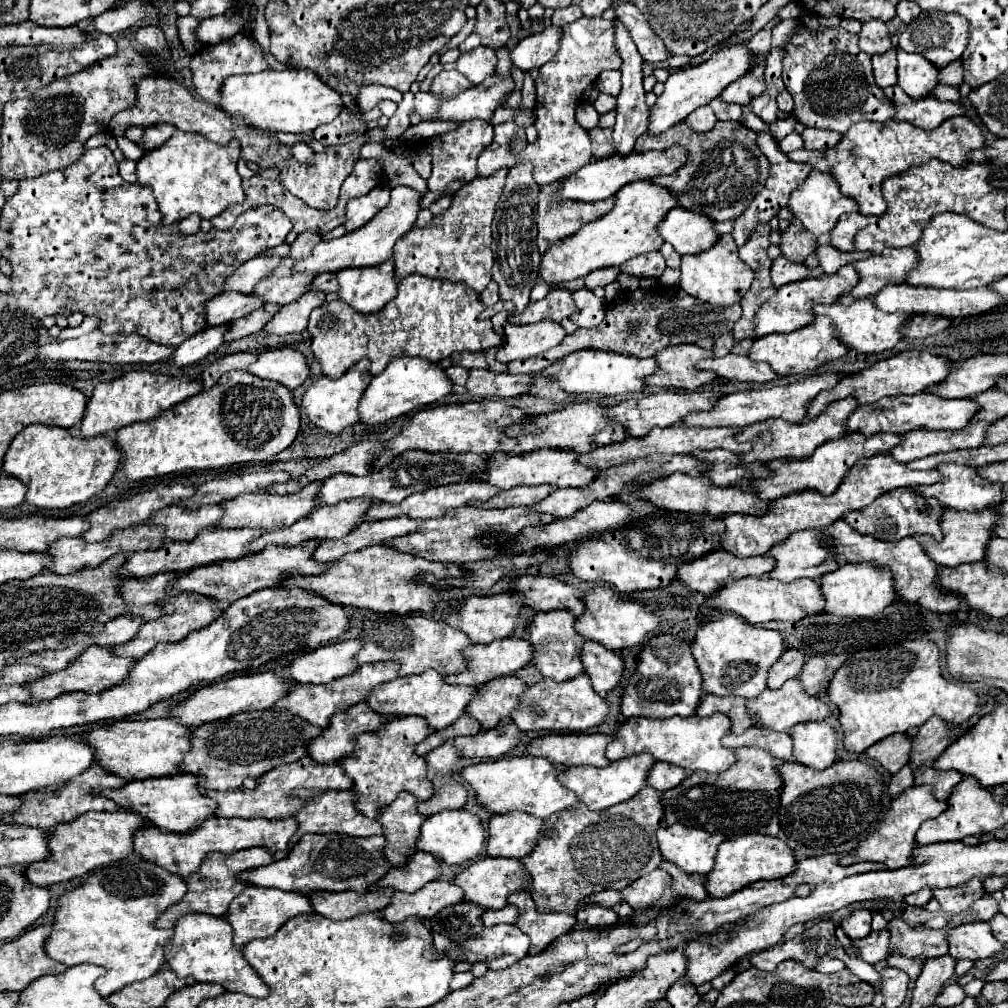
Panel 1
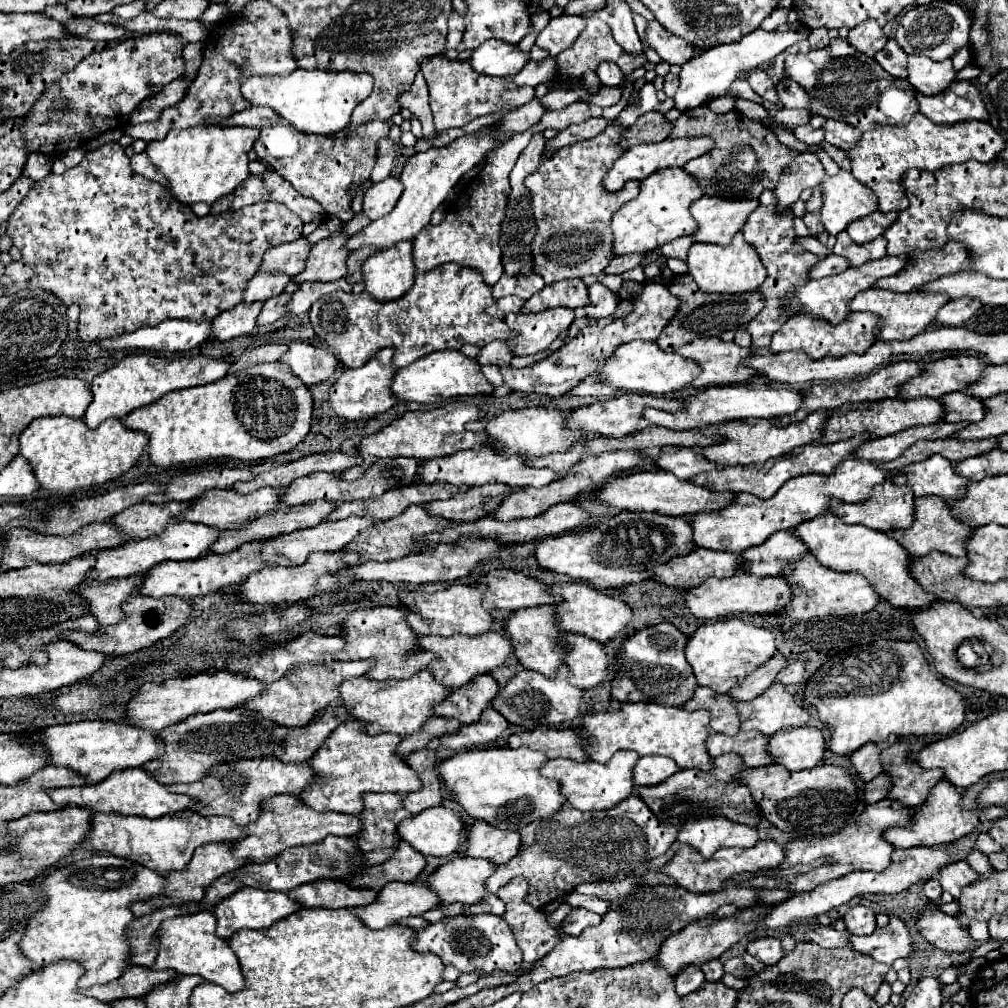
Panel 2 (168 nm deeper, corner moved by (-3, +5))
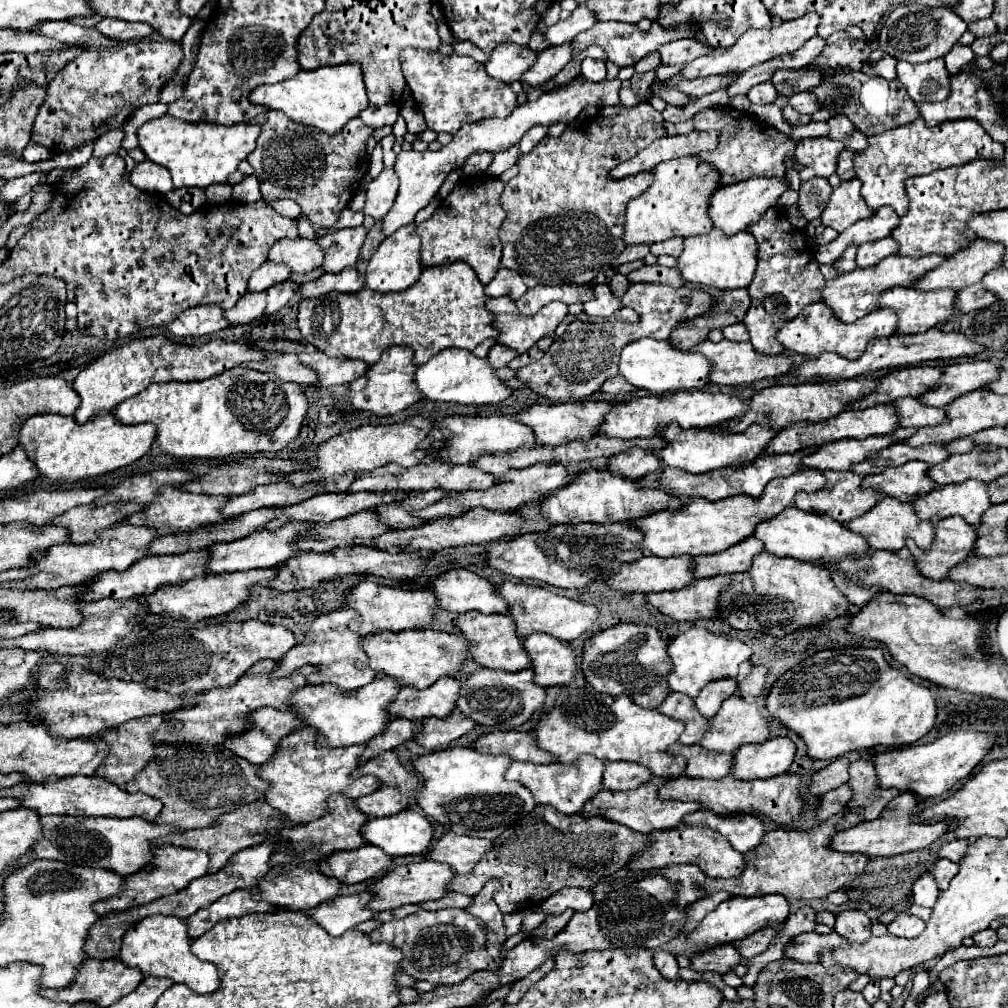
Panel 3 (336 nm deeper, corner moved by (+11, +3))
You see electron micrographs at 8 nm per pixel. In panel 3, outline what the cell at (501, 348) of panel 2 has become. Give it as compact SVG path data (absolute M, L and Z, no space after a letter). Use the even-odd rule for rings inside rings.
M495 343L495 345L489 349L487 361L489 361L489 365L491 365L493 369L497 369L497 367L505 367L505 365L507 365L511 359L515 359L515 357L517 357L515 351L511 351L511 349L505 347L505 345Z

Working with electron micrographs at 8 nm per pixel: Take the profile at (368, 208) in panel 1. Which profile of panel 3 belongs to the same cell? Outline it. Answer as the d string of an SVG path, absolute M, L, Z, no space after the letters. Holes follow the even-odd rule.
M383 169L377 179L373 179L367 187L367 199L363 207L363 215L371 215L373 219L383 219L383 215L391 209L397 195L397 175L393 169Z

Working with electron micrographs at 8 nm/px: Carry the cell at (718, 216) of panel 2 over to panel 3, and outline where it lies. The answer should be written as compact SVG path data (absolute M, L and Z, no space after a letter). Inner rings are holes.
M753 177L749 181L741 181L737 185L729 185L729 187L721 187L715 191L715 195L711 195L709 201L709 219L713 221L715 229L721 229L725 235L735 235L743 229L747 229L749 225L757 223L757 219L763 217L763 213L773 207L777 203L777 197L789 187L787 181L777 181L777 179L763 179L763 177Z

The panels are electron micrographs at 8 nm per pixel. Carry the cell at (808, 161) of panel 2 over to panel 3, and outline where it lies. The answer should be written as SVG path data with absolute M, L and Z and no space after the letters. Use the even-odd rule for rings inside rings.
M827 137L819 139L803 139L797 143L795 159L803 165L815 171L817 177L829 177L835 173L837 155L843 149L841 141L833 141Z

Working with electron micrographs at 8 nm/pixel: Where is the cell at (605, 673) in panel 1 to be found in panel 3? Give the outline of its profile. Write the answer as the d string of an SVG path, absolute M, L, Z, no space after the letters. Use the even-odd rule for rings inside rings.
M533 633L525 639L523 647L531 657L535 683L541 683L543 687L553 687L567 685L575 679L577 657L569 643L545 633Z

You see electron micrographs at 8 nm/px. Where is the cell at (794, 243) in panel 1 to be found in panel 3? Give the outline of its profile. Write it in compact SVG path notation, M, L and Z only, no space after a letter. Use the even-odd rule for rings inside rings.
M811 177L809 181L801 183L799 203L797 203L801 215L807 221L817 219L823 209L821 205L825 205L829 201L829 195L831 195L831 185L823 177Z

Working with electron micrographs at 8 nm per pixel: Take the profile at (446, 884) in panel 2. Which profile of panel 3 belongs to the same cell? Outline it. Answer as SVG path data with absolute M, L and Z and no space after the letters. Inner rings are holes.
M423 861L423 863L413 863L405 867L397 867L389 871L383 879L379 879L375 885L369 887L369 891L375 895L375 899L369 903L369 909L375 911L385 911L385 909L397 909L409 903L423 903L423 901L433 901L433 899L443 899L449 893L449 885L453 881L455 871L449 869L445 863L437 861Z

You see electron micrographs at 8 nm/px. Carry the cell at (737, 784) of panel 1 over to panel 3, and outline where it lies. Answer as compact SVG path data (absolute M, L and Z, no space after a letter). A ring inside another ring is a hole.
M673 777L669 779L655 779L655 781L649 781L633 791L609 791L609 789L603 789L599 795L595 795L589 803L585 803L583 807L583 815L605 815L607 819L613 819L621 825L627 825L629 829L633 831L639 831L639 833L653 833L653 831L667 831L667 829L675 829L679 823L681 823L681 817L685 813L693 813L693 811L699 811L703 809L701 803L681 803L681 801L663 801L659 797L659 789L671 781Z

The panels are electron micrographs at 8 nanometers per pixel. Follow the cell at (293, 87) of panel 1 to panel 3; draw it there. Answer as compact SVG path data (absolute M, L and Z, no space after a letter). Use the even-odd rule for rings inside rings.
M343 63L335 67L319 67L315 71L299 71L293 79L273 85L261 85L249 93L249 101L285 113L295 123L321 129L329 135L343 129L343 125L357 117L367 107L367 93L363 85L361 67L357 63Z

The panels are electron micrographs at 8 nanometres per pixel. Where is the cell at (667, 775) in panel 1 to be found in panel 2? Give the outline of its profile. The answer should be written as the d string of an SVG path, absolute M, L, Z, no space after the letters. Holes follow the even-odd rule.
M639 757L639 761L633 767L633 783L635 785L657 785L677 773L679 767L671 763L669 757Z

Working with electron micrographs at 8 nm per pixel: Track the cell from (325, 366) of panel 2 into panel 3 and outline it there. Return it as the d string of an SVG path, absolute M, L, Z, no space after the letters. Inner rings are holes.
M321 351L299 353L299 363L311 367L317 373L315 387L331 387L331 385L347 385L349 381L361 377L367 371L367 363L351 361L351 359L331 359Z

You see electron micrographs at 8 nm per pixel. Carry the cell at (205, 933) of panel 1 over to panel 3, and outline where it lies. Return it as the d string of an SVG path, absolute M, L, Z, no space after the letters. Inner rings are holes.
M145 917L143 921L135 923L123 937L121 945L121 961L127 967L141 969L143 975L155 975L155 977L169 977L175 983L183 983L189 989L197 993L213 993L221 987L221 977L219 971L213 963L201 961L191 953L191 943L189 939L189 925L183 919L177 917Z

